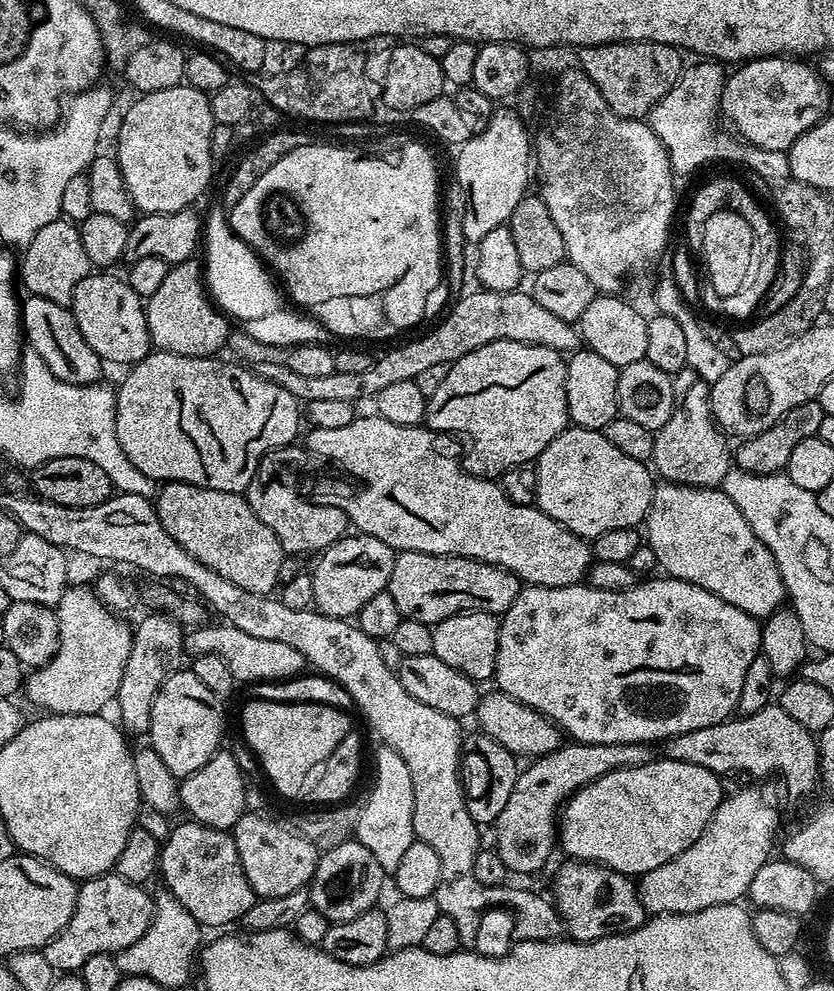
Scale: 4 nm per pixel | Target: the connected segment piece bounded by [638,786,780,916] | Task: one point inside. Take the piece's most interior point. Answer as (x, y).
(718, 868)

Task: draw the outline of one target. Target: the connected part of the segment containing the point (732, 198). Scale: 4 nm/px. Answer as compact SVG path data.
M716 176L708 180L692 196L692 202L687 205L686 212L692 216L692 224L696 224L696 212L708 212L708 204L725 204L732 212L742 214L746 222L750 222L750 230L754 234L756 245L752 251L752 271L750 273L750 290L745 290L721 299L720 308L728 316L744 316L747 312L756 312L758 305L768 292L768 287L774 282L777 270L779 270L782 241L776 233L777 221L768 217L768 212L739 184L728 176Z

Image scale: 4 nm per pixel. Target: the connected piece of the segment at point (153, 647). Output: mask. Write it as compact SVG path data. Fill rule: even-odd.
M153 611L152 616L144 616L140 620L140 625L135 625L132 633L132 645L130 646L130 658L126 658L126 667L122 669L122 682L116 691L114 701L114 709L120 715L118 724L125 733L133 732L136 736L143 737L147 733L150 726L150 710L154 710L154 698L158 694L158 690L162 686L162 682L166 682L166 678L170 678L170 674L181 671L183 662L186 660L184 650L185 629L174 619L173 616L166 616L162 612Z

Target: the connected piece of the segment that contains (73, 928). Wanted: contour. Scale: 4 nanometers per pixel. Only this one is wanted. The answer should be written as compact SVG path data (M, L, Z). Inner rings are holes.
M115 874L83 881L76 890L76 905L70 922L66 922L64 929L42 949L46 962L50 962L58 974L76 974L93 954L115 954L133 946L152 924L154 900L150 892L148 896L148 890Z

